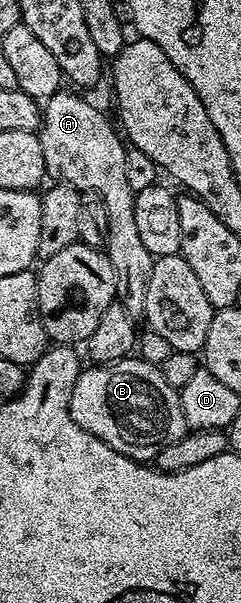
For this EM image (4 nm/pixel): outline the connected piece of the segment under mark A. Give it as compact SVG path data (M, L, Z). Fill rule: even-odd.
M61 90L43 105L42 123L38 129L38 135L42 142L42 158L49 177L60 182L67 182L74 188L80 189L81 193L96 192L106 202L106 214L108 215L108 237L104 248L110 258L110 266L114 266L114 278L116 279L116 300L128 311L133 318L143 317L146 306L146 286L150 282L150 270L152 269L153 257L146 246L142 246L142 238L138 235L138 225L134 219L134 202L136 192L128 181L128 152L121 133L112 129L112 124L91 104L83 100L75 91Z

